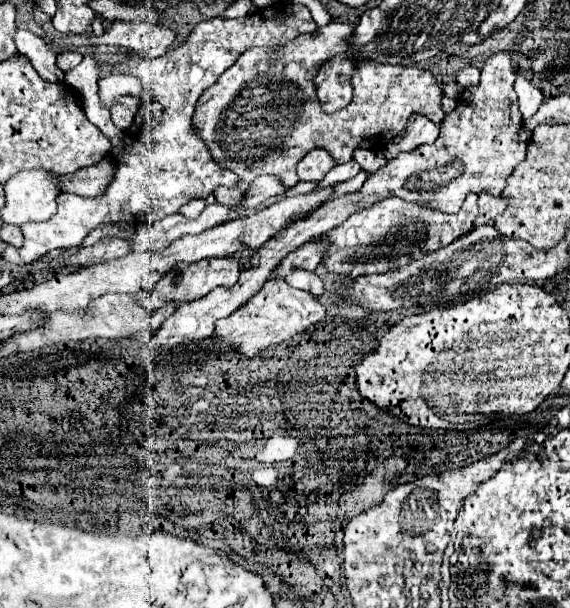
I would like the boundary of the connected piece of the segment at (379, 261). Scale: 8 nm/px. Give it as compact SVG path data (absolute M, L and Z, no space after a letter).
M468 194L460 212L442 214L432 208L422 208L406 204L404 200L392 196L370 208L350 214L350 218L326 234L332 244L322 262L326 268L342 278L356 278L360 274L378 274L400 268L410 260L422 258L426 252L442 248L462 234L468 234L478 216L478 196Z

